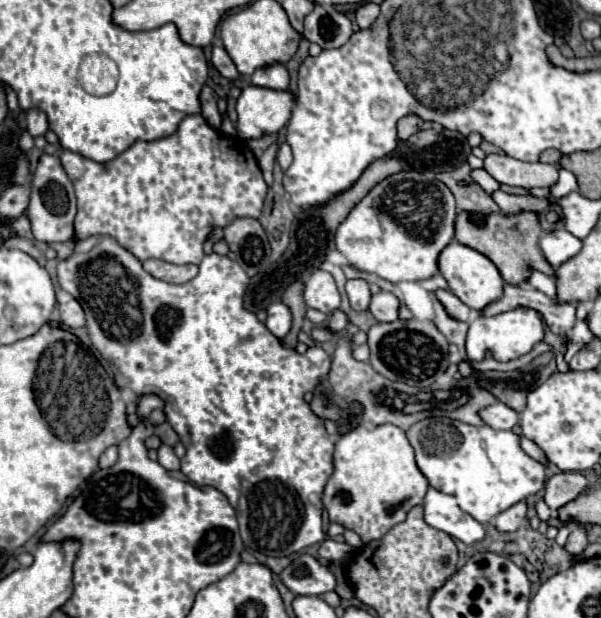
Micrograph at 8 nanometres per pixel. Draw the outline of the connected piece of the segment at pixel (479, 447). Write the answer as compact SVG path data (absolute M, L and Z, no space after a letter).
M424 419L424 421L410 425L410 429L406 431L406 437L408 437L410 445L414 447L418 469L428 479L428 483L442 493L454 495L458 499L458 505L480 523L488 523L500 511L508 509L510 505L518 503L520 499L526 499L532 493L538 493L544 487L544 481L546 481L546 475L542 471L544 465L534 461L520 449L520 437L512 431L496 431L488 425L474 427L474 425L462 423L462 421L448 423L446 419L442 419L442 421Z

